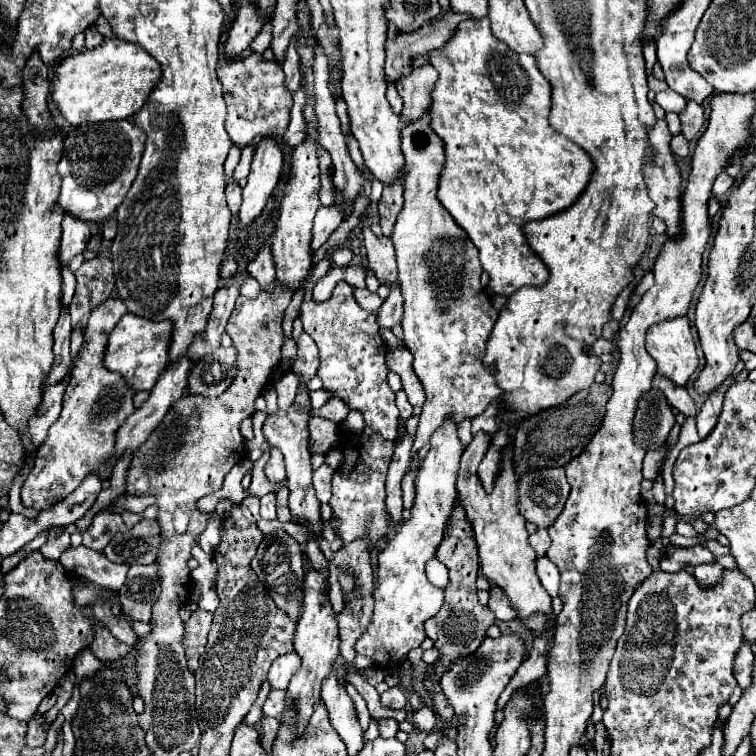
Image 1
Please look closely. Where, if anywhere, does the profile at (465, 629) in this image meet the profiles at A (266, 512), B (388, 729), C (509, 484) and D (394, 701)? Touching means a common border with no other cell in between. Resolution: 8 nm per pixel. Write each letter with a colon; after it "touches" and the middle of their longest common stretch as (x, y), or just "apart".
A: apart
B: apart
C: touches (474, 533)
D: apart

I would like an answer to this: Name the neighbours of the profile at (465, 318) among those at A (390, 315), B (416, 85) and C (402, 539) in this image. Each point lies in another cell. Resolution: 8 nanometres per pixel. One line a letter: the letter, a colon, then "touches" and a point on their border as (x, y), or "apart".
A: touches (402, 302)
B: touches (417, 120)
C: touches (441, 424)

